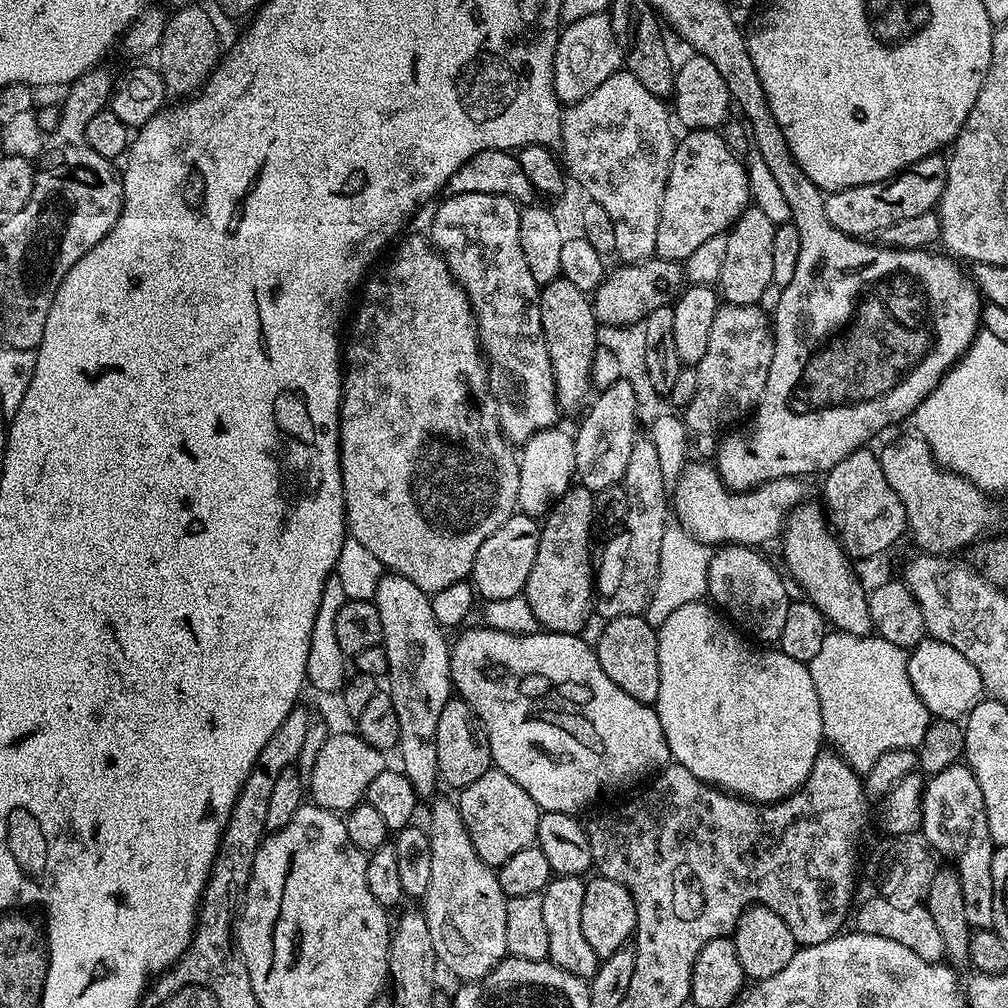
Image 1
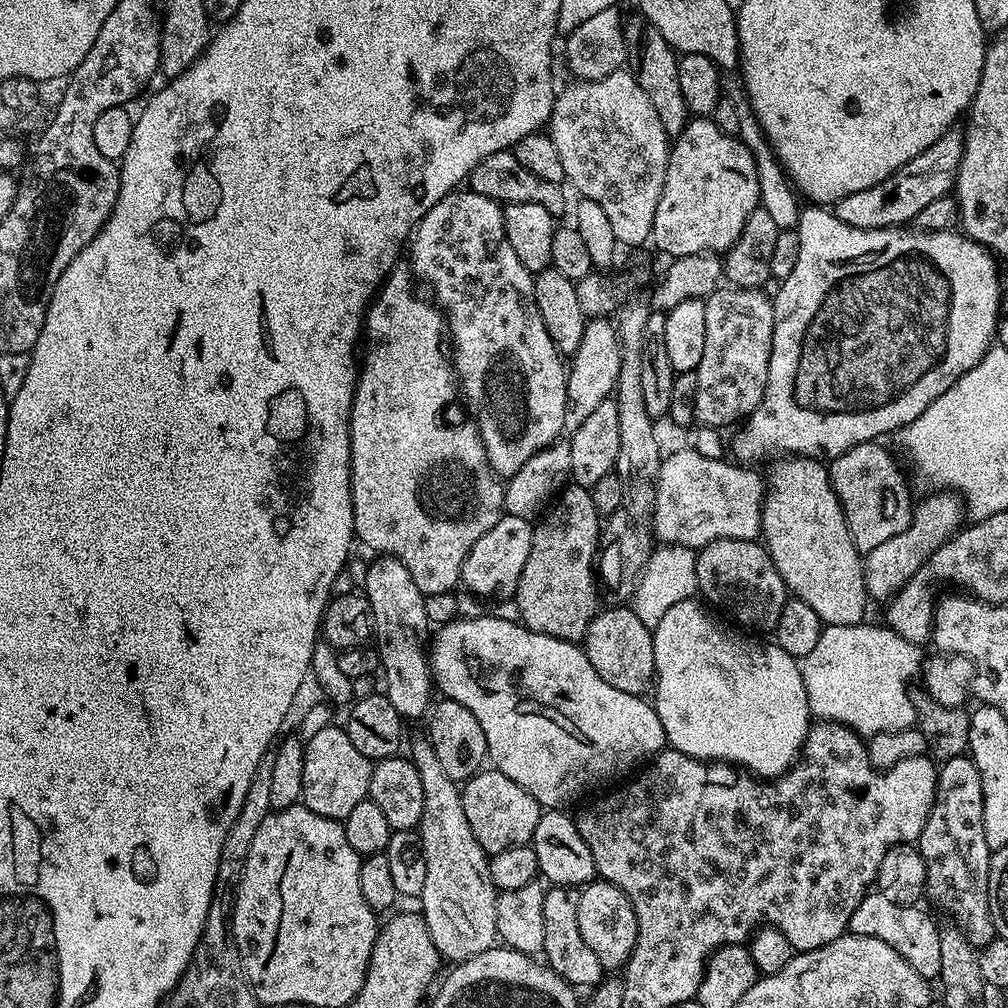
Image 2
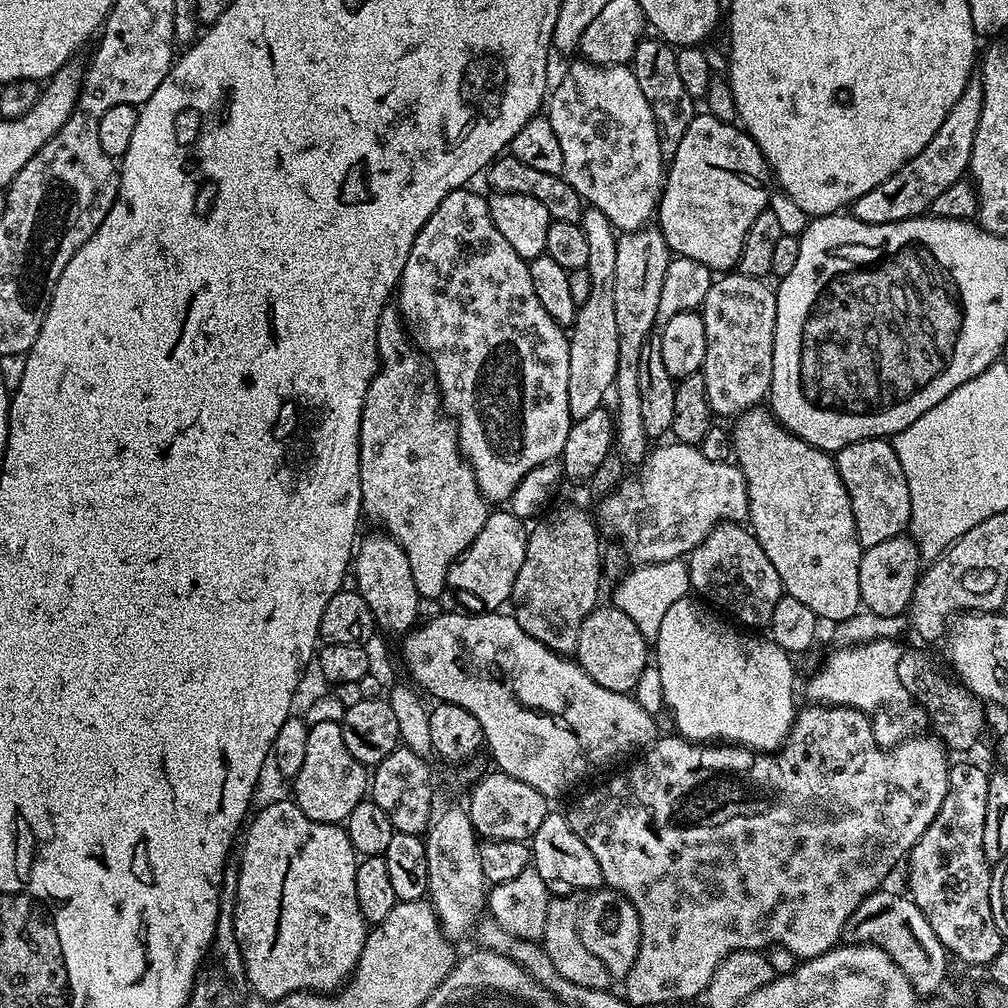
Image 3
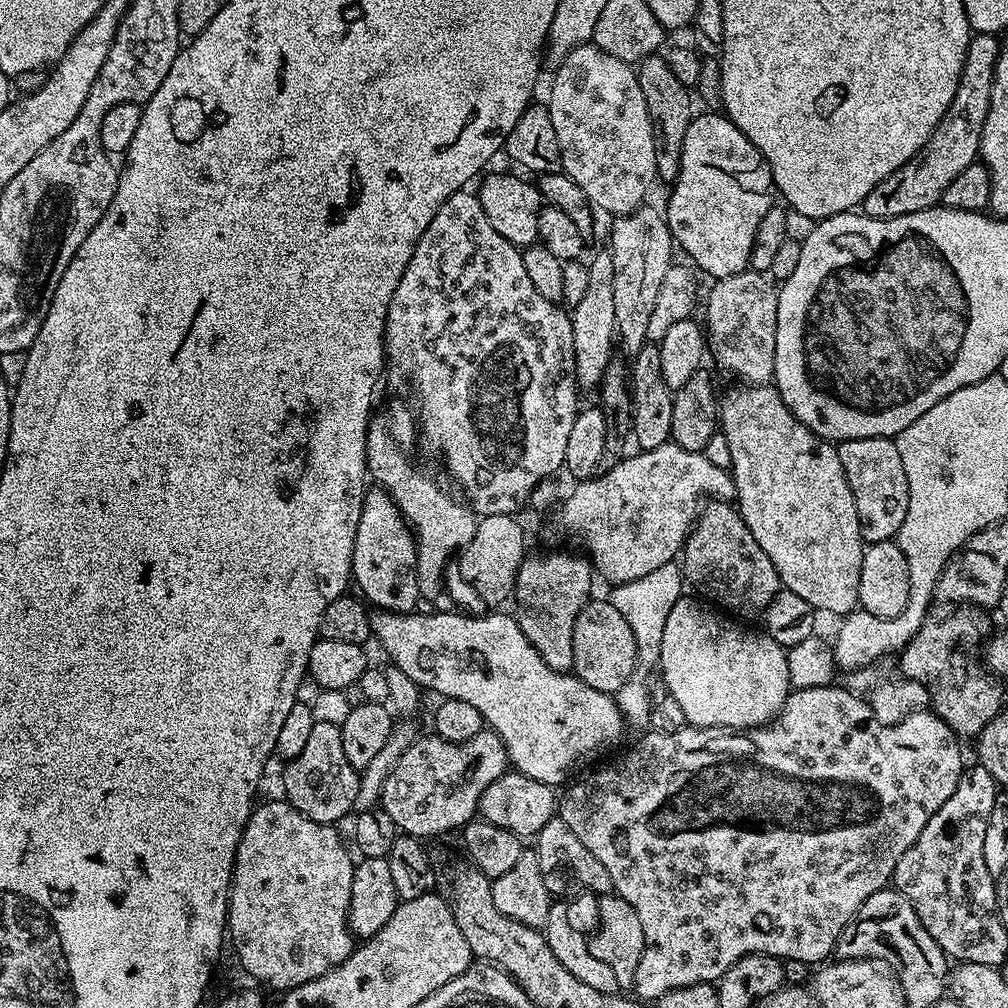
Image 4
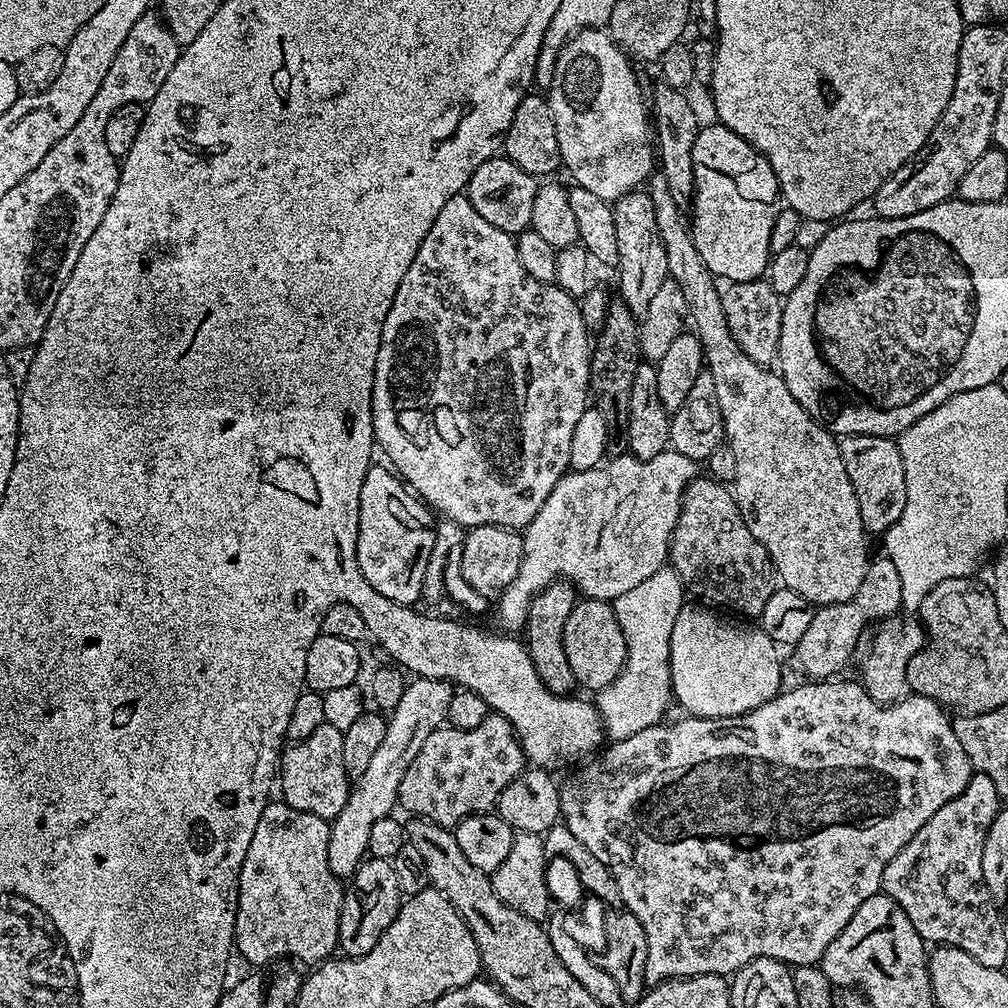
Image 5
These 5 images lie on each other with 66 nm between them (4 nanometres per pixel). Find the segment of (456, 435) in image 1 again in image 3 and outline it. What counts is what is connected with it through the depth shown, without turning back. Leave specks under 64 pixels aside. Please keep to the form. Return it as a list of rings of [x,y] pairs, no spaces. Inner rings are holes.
[[[389,306],[385,308],[383,314],[380,315],[376,341],[378,342],[378,354],[380,355],[381,365],[376,372],[376,377],[372,379],[368,387],[366,402],[362,406],[362,422],[360,423],[360,485],[362,486],[362,502],[364,503],[362,512],[367,519],[369,516],[370,519],[384,524],[380,525],[383,531],[402,545],[406,558],[410,558],[410,570],[414,574],[414,586],[418,590],[420,597],[440,598],[443,597],[444,588],[447,589],[449,587],[448,571],[452,568],[452,563],[460,559],[460,555],[470,546],[470,542],[474,542],[474,538],[478,538],[478,533],[482,530],[482,526],[486,526],[490,515],[490,504],[480,492],[478,482],[472,473],[472,467],[468,465],[467,460],[460,452],[460,440],[456,437],[455,423],[442,411],[435,375],[427,359],[425,359],[420,349],[416,347],[411,335],[406,331],[406,325],[395,307]]]

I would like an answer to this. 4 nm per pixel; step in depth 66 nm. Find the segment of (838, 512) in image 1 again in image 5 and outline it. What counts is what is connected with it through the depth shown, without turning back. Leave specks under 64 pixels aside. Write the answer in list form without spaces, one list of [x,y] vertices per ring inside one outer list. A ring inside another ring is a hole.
[[[874,434],[842,436],[839,441],[840,457],[850,477],[850,486],[854,486],[865,533],[883,534],[896,520],[906,498],[906,474],[902,470],[900,445],[895,439]]]

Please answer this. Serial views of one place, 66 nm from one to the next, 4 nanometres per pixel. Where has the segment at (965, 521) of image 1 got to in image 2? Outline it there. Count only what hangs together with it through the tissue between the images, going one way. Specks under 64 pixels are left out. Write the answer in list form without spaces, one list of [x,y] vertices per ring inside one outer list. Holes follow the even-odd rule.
[[[936,490],[931,494],[933,496],[915,505],[908,529],[890,538],[890,542],[882,542],[882,546],[874,546],[874,550],[863,557],[866,583],[873,597],[896,593],[928,561],[930,554],[955,536],[961,527],[960,519],[965,519],[966,505],[959,495],[951,490]]]

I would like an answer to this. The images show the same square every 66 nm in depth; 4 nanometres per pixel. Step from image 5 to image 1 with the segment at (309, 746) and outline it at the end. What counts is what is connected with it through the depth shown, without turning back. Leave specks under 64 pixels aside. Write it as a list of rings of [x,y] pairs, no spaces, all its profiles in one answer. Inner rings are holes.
[[[355,731],[336,732],[324,741],[313,769],[306,776],[306,792],[311,803],[337,814],[347,814],[368,795],[370,782],[386,770],[385,753],[367,744]]]

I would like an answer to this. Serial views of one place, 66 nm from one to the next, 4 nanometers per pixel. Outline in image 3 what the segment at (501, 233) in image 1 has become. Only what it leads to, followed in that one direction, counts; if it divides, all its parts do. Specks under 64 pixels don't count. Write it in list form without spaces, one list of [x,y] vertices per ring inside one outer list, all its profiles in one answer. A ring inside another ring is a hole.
[[[467,187],[454,190],[442,198],[442,206],[430,214],[426,226],[414,238],[414,246],[410,250],[410,258],[406,258],[406,266],[400,275],[398,285],[398,311],[410,333],[415,345],[426,357],[436,378],[436,387],[440,394],[443,411],[454,421],[456,437],[460,440],[460,452],[472,467],[474,478],[478,482],[480,492],[485,500],[508,502],[515,492],[515,488],[530,470],[543,464],[555,461],[566,446],[567,436],[574,423],[569,405],[569,377],[570,377],[570,346],[569,333],[561,324],[554,322],[546,310],[542,310],[542,302],[538,302],[538,294],[534,294],[534,282],[530,282],[528,261],[514,254],[514,246],[502,238],[498,226],[490,218],[487,199],[476,192],[468,192]]]

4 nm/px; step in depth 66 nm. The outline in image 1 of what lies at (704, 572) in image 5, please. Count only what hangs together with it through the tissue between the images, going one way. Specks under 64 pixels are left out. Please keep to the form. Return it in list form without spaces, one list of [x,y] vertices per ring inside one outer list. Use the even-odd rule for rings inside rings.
[[[747,544],[717,547],[708,567],[708,596],[717,609],[726,613],[733,625],[739,626],[745,633],[753,632],[757,641],[776,642],[779,641],[782,626],[786,623],[790,597],[781,569],[776,569],[760,552],[763,551]]]

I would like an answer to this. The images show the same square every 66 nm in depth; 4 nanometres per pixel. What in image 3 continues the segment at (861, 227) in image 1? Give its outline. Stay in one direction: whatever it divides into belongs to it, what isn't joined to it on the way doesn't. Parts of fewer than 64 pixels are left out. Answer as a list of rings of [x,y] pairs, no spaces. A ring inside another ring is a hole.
[[[979,79],[969,80],[966,90],[962,90],[962,98],[954,102],[950,114],[938,126],[934,138],[926,142],[926,146],[910,162],[906,162],[886,182],[874,186],[862,198],[858,198],[850,206],[851,215],[857,216],[867,224],[885,224],[909,220],[912,216],[923,216],[931,209],[934,198],[942,194],[954,182],[962,179],[968,172],[970,154],[974,150],[974,134],[978,130],[978,118],[982,118],[982,98],[984,86]]]

